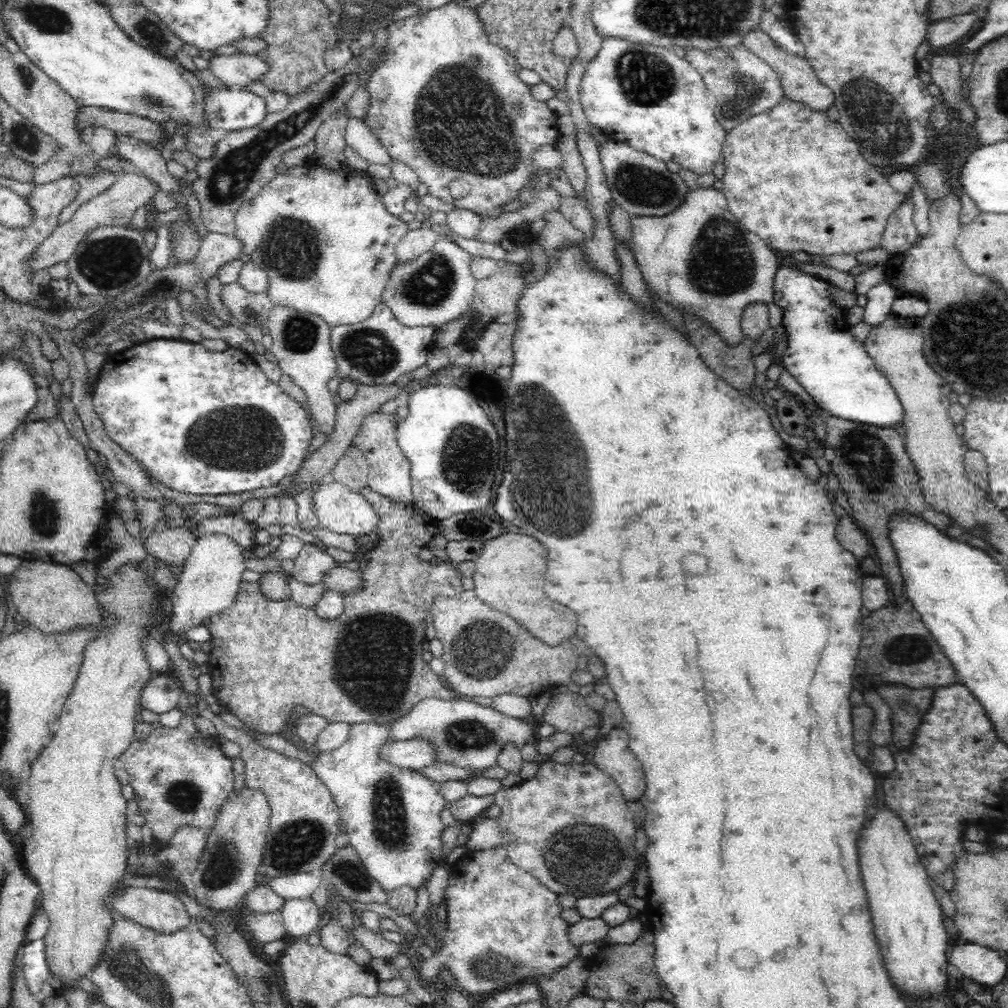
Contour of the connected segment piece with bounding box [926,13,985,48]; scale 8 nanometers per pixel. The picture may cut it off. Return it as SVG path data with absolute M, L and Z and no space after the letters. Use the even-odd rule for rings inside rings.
M966 14L952 18L930 22L927 31L927 40L932 47L940 48L956 43L968 34L974 26L982 23L985 14Z

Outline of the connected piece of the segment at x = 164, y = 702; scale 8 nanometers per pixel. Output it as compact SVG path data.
M155 674L142 689L139 706L161 715L177 706L180 693L180 685L173 680L172 676Z

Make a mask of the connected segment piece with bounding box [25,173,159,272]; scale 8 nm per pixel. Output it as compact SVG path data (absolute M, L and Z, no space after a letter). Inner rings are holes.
M124 173L117 177L116 182L109 186L104 192L91 198L88 202L81 204L75 213L65 223L57 225L53 233L34 249L34 252L27 258L25 264L33 270L44 270L58 264L58 262L67 262L74 254L77 244L92 229L100 225L114 225L120 227L123 224L130 224L134 212L142 206L150 203L154 194L158 192L158 185L148 180L148 177L140 173Z

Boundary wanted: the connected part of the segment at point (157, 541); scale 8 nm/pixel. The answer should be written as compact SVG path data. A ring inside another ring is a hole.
M166 528L161 532L153 531L143 542L146 553L156 560L161 559L167 564L184 566L195 546L196 536L183 528Z

